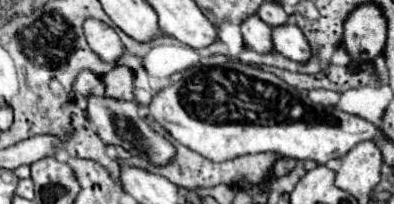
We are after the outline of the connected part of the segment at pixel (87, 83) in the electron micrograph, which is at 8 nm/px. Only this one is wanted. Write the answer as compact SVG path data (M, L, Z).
M83 70L77 80L73 82L73 90L71 90L71 100L83 100L87 98L87 94L95 94L95 96L101 96L105 90L101 78L97 78L93 72L89 70Z

